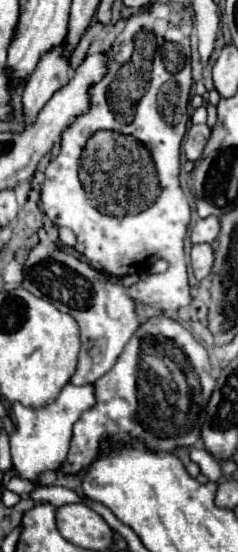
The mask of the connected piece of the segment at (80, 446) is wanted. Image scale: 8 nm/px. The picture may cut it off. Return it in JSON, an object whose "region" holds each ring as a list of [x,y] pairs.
{"region":[[[160,315],[138,327],[114,367],[96,381],[96,405],[82,413],[74,425],[64,473],[78,473],[88,467],[104,439],[142,439],[154,451],[174,451],[180,445],[194,445],[200,439],[200,425],[206,403],[214,391],[206,349],[178,321]]]}

